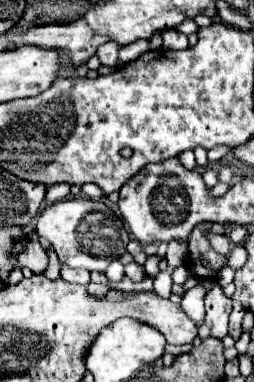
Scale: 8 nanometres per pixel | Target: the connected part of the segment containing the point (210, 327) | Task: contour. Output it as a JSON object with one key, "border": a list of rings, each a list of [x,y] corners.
{"border":[[[216,285],[206,293],[204,301],[206,313],[198,335],[201,340],[208,337],[222,339],[228,333],[228,315],[232,311],[232,299],[222,293],[220,285]]]}

